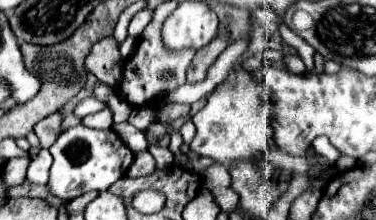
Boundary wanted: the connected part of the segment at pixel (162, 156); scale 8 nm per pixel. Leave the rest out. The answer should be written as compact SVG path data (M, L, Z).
M151 147L149 153L155 157L157 167L169 167L173 163L173 159L175 159L169 149L161 149L161 147Z

